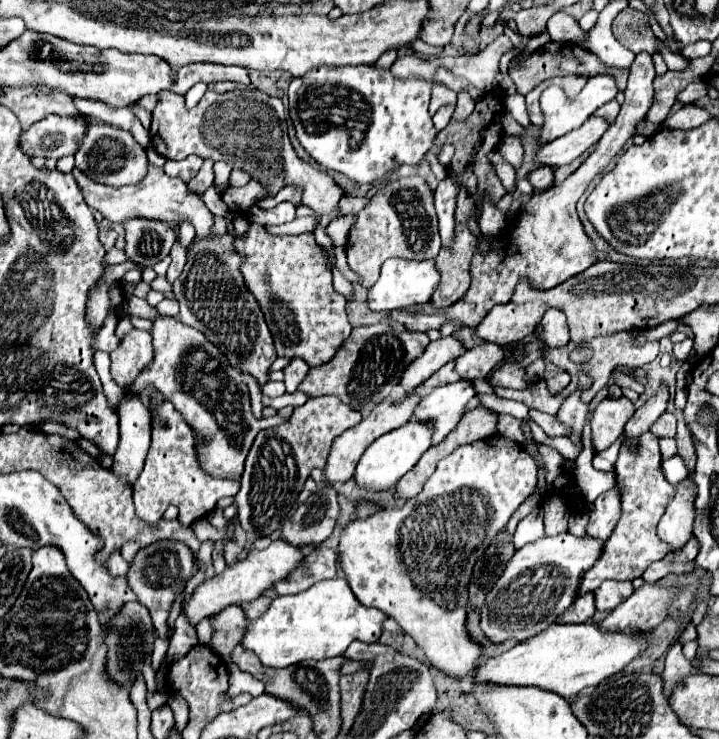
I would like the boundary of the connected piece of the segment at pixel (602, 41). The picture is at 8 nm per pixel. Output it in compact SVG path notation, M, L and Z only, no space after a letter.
M608 1L608 5L604 7L604 11L598 17L596 27L586 33L588 43L580 43L584 49L588 49L594 55L598 55L600 61L604 65L608 65L608 67L626 69L626 67L632 65L632 61L636 57L630 49L626 49L624 45L620 45L616 41L616 37L612 35L612 31L610 31L612 21L626 7L628 7L628 1Z

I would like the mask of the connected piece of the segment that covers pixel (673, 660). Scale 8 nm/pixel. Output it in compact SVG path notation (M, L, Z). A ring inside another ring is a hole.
M676 641L676 643L670 647L668 655L666 655L666 669L664 669L664 675L662 675L666 697L668 697L668 689L672 689L672 685L676 685L676 681L678 681L680 677L686 677L686 675L692 673L692 671L694 671L692 663L682 655L682 643Z

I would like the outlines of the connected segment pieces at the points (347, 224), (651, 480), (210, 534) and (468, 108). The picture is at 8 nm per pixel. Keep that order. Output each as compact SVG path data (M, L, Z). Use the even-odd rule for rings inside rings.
M350 213L350 215L342 217L342 219L334 219L334 221L330 223L328 235L332 237L334 245L346 245L346 241L348 241L348 231L350 231L350 227L352 227L354 223L356 223L356 215L354 215L354 213Z
M652 433L640 435L636 441L636 447L628 447L628 449L624 449L624 445L620 447L614 473L616 473L616 483L620 491L622 515L616 523L612 537L604 543L602 555L592 565L592 569L584 573L580 587L578 587L578 595L592 593L606 579L632 581L636 577L642 577L642 573L646 571L650 563L666 557L668 545L658 541L656 525L660 517L664 515L664 509L674 493L674 485L666 481L660 465L662 465L662 457L660 457L660 447L658 447L658 437Z
M208 519L194 521L192 529L200 541L222 541L228 535L228 525L224 525L222 529L216 529Z
M460 93L460 95L458 95L456 109L454 109L454 113L452 113L452 119L454 119L454 121L464 121L472 111L474 111L474 103L470 103L470 99L468 99L466 93Z

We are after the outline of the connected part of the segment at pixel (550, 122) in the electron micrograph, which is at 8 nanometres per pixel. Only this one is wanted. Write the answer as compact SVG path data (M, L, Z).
M610 75L592 77L574 99L566 97L564 91L558 85L548 85L542 91L542 95L540 95L540 109L542 109L542 115L544 115L544 123L542 123L542 129L538 133L538 143L550 143L550 141L566 135L568 131L578 129L598 107L602 107L604 103L608 103L610 99L614 99L616 93L618 93L616 81Z

